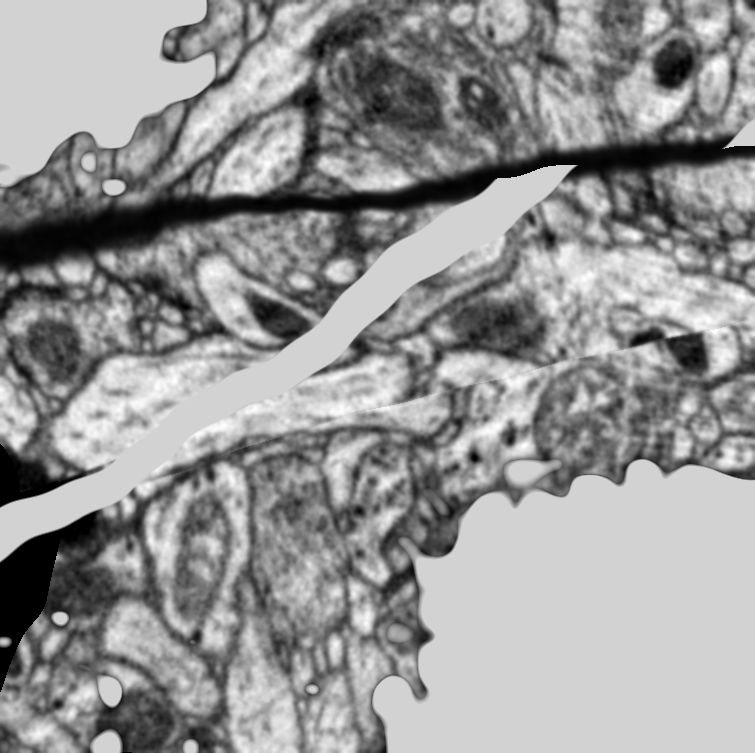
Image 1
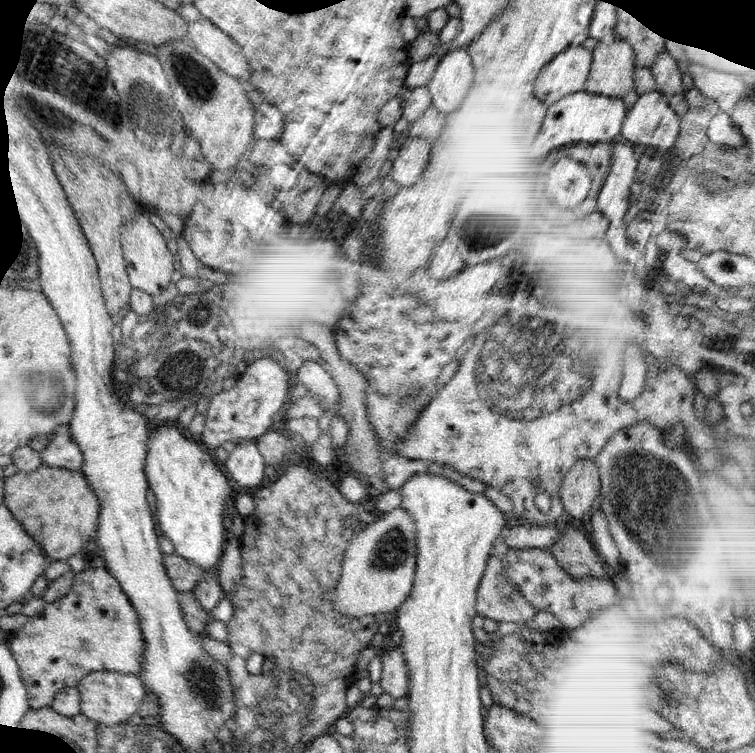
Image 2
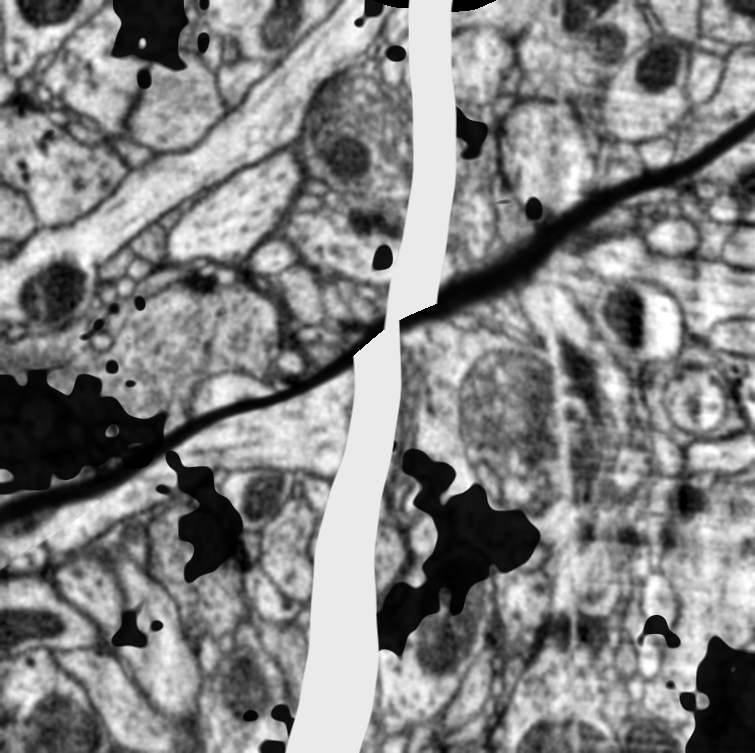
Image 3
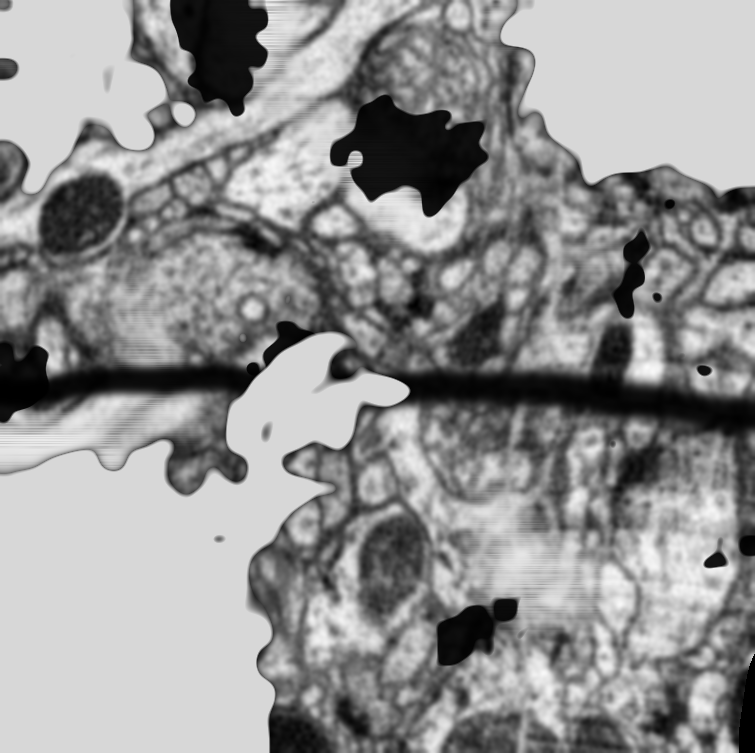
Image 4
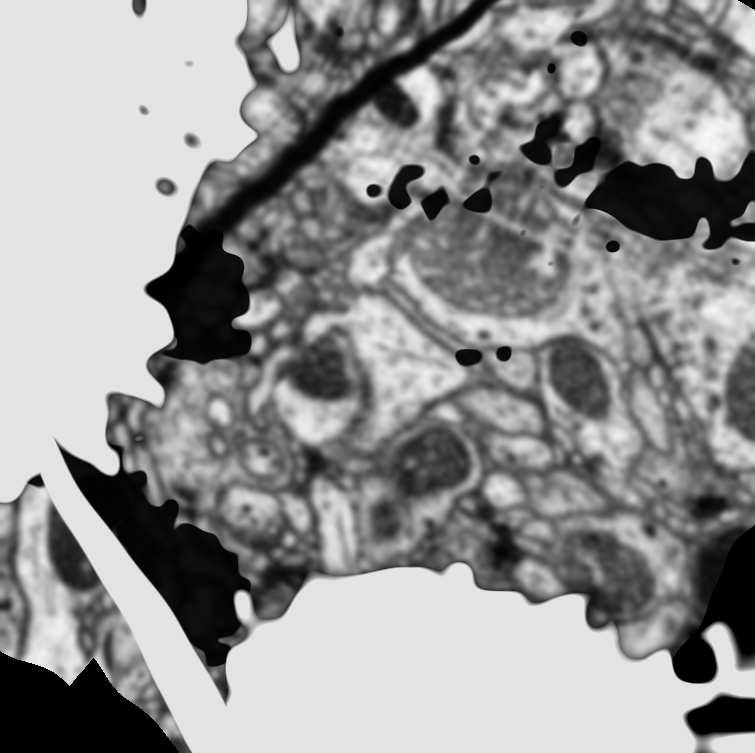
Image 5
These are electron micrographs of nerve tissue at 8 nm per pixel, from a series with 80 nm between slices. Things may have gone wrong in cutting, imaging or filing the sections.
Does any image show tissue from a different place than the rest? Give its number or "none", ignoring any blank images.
none

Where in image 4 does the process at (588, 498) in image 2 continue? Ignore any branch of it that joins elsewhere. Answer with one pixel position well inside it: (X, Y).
(379, 482)

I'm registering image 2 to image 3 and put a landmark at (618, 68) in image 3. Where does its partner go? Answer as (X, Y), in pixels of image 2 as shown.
(175, 107)

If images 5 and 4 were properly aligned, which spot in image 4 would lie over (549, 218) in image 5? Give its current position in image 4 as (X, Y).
(536, 456)

